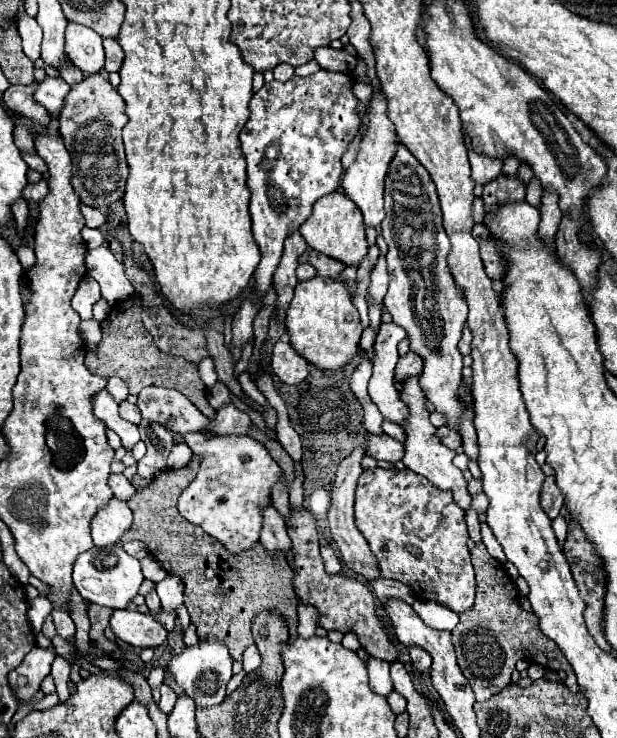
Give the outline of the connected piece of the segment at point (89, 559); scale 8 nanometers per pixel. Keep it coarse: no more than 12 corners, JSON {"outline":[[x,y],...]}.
{"outline":[[122,546],[92,548],[74,562],[86,602],[128,608],[144,580]]}

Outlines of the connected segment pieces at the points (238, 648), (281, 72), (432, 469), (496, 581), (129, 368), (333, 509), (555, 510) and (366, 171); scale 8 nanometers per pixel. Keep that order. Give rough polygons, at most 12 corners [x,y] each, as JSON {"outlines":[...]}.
{"outlines":[[[200,458],[164,470],[128,506],[140,540],[184,582],[200,640],[234,660],[258,610],[296,636],[284,554],[228,554],[176,508]],[[279,64],[273,70],[274,79],[286,82],[294,76],[295,68]],[[418,376],[400,380],[408,406],[404,466],[462,510],[470,492],[456,456],[436,436]],[[482,542],[470,554],[476,602],[452,630],[458,666],[482,702],[516,662],[572,666]],[[140,298],[112,306],[86,366],[130,394],[180,390],[206,418],[198,366],[158,350]],[[364,446],[338,464],[328,526],[344,564],[380,578],[376,558],[354,524]],[[552,476],[542,484],[542,510],[560,515],[564,497]],[[372,92],[358,156],[342,178],[364,224],[384,220],[384,178],[396,152],[386,94]]]}

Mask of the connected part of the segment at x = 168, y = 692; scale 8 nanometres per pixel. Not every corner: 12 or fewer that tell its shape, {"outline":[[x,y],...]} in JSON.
{"outline":[[168,684],[160,686],[160,708],[170,714],[176,704],[176,692]]}

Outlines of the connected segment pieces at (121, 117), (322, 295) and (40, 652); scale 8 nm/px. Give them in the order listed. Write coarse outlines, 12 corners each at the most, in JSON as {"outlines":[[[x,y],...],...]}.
{"outlines":[[[102,74],[70,88],[60,134],[84,204],[124,196],[124,100]],[[298,282],[290,346],[324,374],[354,360],[362,324],[348,288]],[[34,646],[8,674],[18,700],[26,702],[50,674],[56,654]]]}

